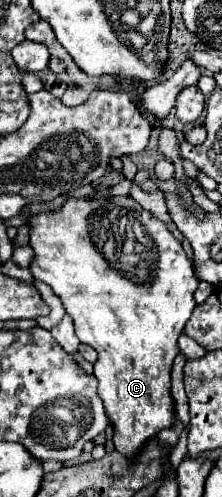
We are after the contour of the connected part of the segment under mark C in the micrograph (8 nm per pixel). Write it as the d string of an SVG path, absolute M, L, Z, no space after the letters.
M130 195L128 197L110 197L110 199L68 197L66 203L58 209L30 215L26 219L26 225L30 227L30 247L34 251L34 259L30 263L30 273L38 281L44 281L46 285L50 285L50 289L62 299L66 313L74 319L78 339L98 351L98 361L94 363L94 377L98 379L98 395L104 401L106 415L108 415L110 423L114 425L114 445L118 451L122 451L122 455L134 455L134 451L138 447L142 447L142 443L146 443L146 439L154 437L158 431L172 425L174 401L170 395L170 369L172 369L174 357L178 355L178 337L196 307L194 291L198 289L198 279L194 275L194 269L192 269L182 245L172 237L172 233L166 229L166 225L162 221L158 221L150 211L142 209Z

